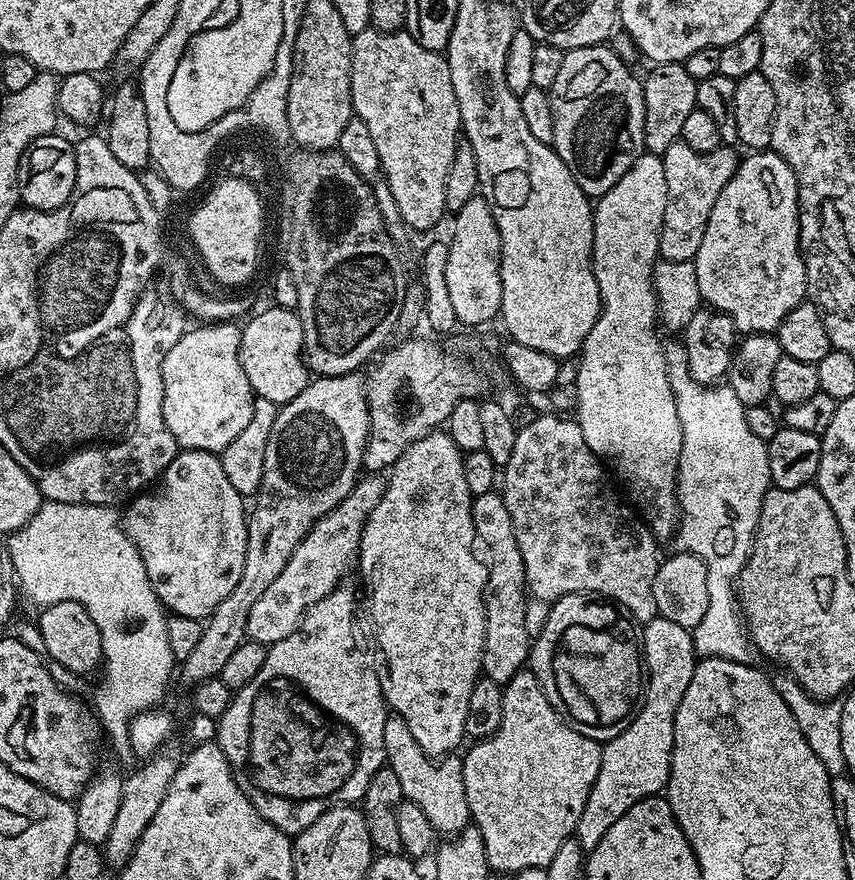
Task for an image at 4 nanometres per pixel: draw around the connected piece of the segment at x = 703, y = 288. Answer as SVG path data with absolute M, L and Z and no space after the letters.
M756 150L741 159L736 173L726 182L722 194L718 194L714 210L710 210L710 222L706 222L706 234L702 234L702 246L698 246L694 263L701 301L709 309L729 315L737 333L775 333L786 314L790 314L794 306L805 303L808 279L804 255L800 253L796 179L778 153Z

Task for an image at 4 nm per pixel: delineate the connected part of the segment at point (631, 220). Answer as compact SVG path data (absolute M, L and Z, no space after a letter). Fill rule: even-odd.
M651 154L639 156L634 162L634 166L630 166L630 170L626 170L626 174L622 174L622 178L618 178L618 182L614 182L614 186L610 186L610 190L605 196L601 196L595 201L592 214L592 278L598 282L602 303L598 318L593 320L590 326L590 334L586 334L584 343L579 345L580 369L574 385L577 390L577 406L574 416L582 430L582 438L586 438L586 446L590 446L590 450L595 456L600 457L601 461L609 462L608 460L612 460L613 469L611 468L611 471L613 473L616 471L620 475L621 481L619 480L619 483L622 488L622 483L624 483L625 489L623 488L623 491L626 493L627 499L634 505L635 511L647 521L652 529L652 535L660 542L670 539L671 536L673 539L680 522L680 497L677 495L676 471L680 469L680 451L682 450L682 422L678 422L678 406L674 398L674 390L670 386L670 374L666 370L665 341L660 340L659 334L656 333L656 328L658 329L658 309L656 307L656 291L652 281L652 268L656 265L660 254L660 231L662 230L662 218L665 210L666 170L664 169L664 161L661 157Z

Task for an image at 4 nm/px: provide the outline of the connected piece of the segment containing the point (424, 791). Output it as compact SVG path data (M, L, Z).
M389 714L386 718L386 730L382 730L382 742L387 767L392 768L398 777L404 799L414 802L422 810L422 814L426 814L430 826L436 833L444 838L455 838L460 835L463 828L469 827L464 761L459 755L449 754L437 763L433 757L424 753L418 742L414 742L410 726L406 726L404 719L395 714Z

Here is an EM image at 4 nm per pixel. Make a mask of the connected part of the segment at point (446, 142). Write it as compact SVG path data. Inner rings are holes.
M369 26L365 32L357 32L352 38L352 73L350 74L350 90L352 91L352 110L355 119L366 122L370 134L374 138L374 146L378 149L382 177L390 184L395 204L399 213L413 233L424 232L432 228L443 216L446 216L446 173L450 171L450 162L454 162L454 150L462 140L462 121L458 110L458 98L454 82L450 82L450 66L441 53L426 50L426 46L418 46L418 42L407 30L398 32L380 32Z

